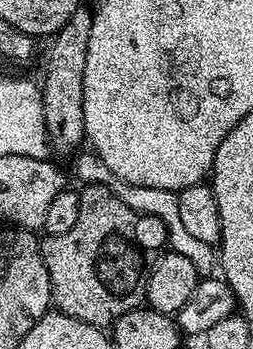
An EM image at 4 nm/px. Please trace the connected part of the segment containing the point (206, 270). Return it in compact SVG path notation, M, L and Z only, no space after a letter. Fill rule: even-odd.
M80 151L78 155L74 157L74 159L76 158L75 172L83 179L83 182L104 184L110 192L117 194L117 198L121 198L121 202L125 202L125 206L129 206L133 210L137 210L146 216L156 216L167 228L170 251L176 252L177 254L185 254L185 258L189 258L189 262L193 262L193 266L197 266L200 277L210 277L212 273L214 273L211 271L216 271L216 249L212 247L212 245L200 242L194 234L189 234L189 230L181 222L181 213L179 213L177 207L179 198L176 193L170 192L169 190L153 190L151 186L133 186L132 184L126 184L123 180L119 180L115 177L113 170L109 170L109 166L105 166L105 162L101 162L101 158L95 155L94 151L86 151L87 152Z

